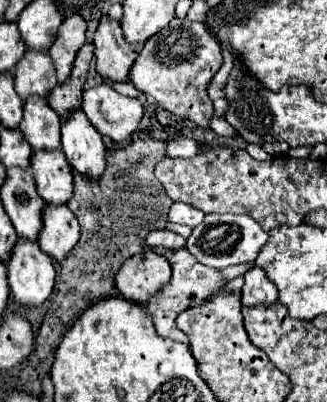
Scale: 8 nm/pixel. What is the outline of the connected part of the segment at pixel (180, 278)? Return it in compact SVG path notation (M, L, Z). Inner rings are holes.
M154 247L156 253L162 253L162 255L168 255L170 259L170 265L172 265L172 279L170 279L170 287L166 287L166 291L160 291L156 295L156 299L152 299L152 303L148 305L148 313L152 315L152 321L154 321L154 327L158 331L158 335L166 337L166 339L174 339L174 341L180 341L184 345L190 345L188 339L184 337L182 331L178 331L176 327L176 317L178 313L186 311L188 307L196 307L196 305L202 305L206 299L210 299L220 287L226 285L226 281L220 277L220 273L216 269L210 269L202 263L198 263L194 259L194 255L190 255L188 249L178 249L178 251L170 251L170 249L164 249L164 247Z

